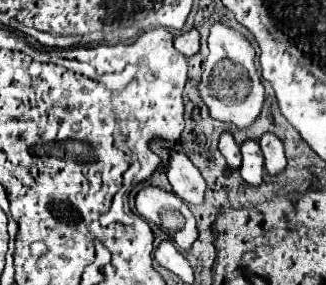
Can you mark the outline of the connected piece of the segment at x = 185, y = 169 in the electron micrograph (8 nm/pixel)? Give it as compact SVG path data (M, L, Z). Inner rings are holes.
M171 151L171 163L167 169L167 177L171 183L171 191L183 199L185 203L199 205L205 199L205 179L201 177L199 169L191 163L191 159L183 153Z

